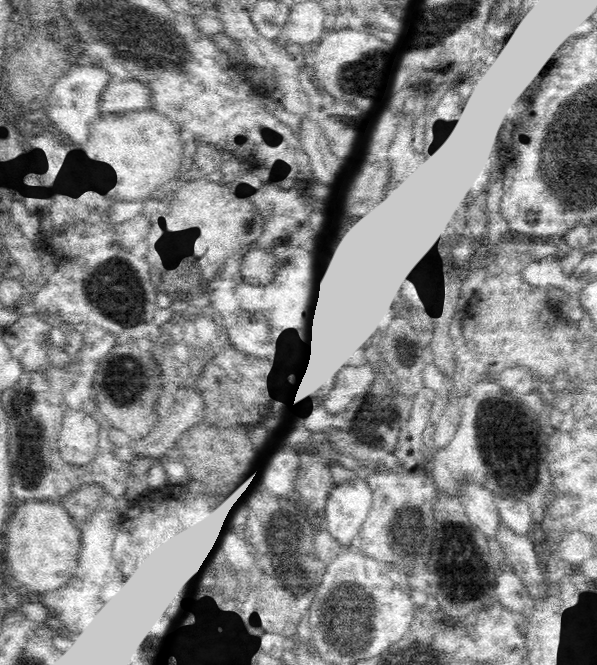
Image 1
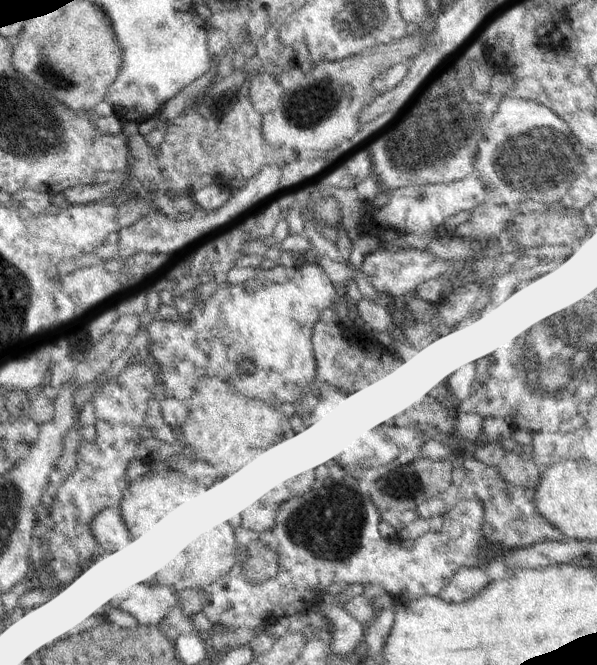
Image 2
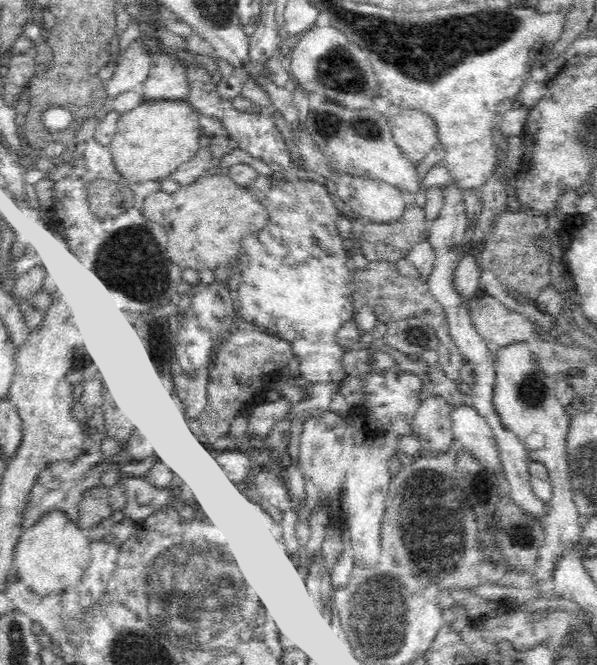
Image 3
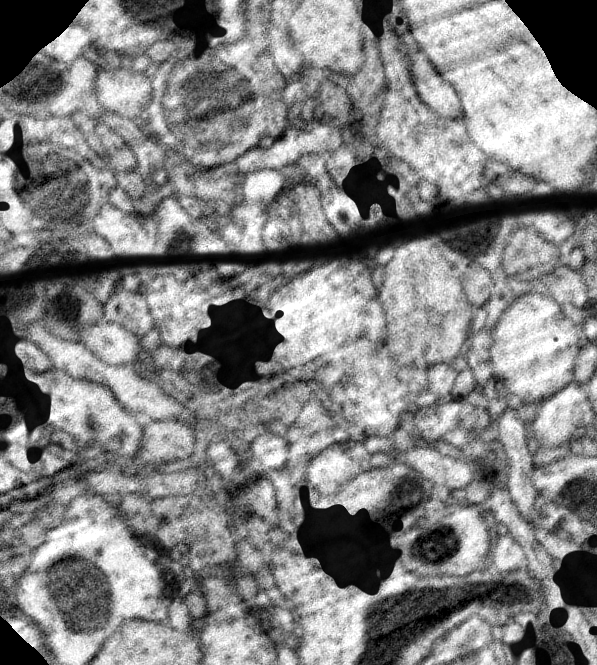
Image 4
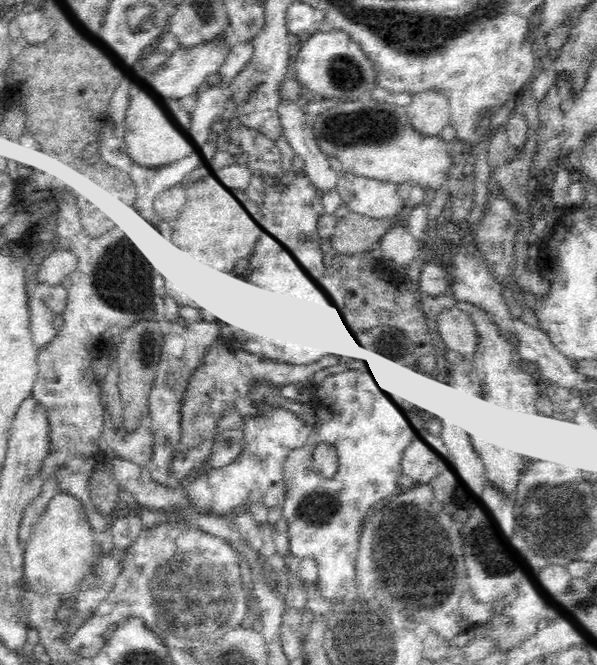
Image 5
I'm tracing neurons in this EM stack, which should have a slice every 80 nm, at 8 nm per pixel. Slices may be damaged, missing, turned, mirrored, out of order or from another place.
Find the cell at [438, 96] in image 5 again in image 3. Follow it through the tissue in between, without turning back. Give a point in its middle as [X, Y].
[415, 132]

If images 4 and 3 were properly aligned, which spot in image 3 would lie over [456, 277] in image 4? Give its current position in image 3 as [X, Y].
[171, 218]

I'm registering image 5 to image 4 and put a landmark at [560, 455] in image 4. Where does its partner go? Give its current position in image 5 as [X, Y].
[193, 52]

